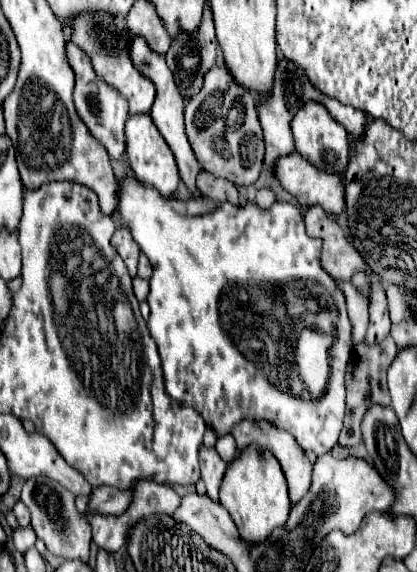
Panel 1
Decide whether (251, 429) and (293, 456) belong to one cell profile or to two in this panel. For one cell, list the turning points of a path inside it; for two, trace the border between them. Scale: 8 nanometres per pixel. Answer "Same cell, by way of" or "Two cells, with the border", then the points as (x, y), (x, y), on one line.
Same cell, by way of (274, 439)

